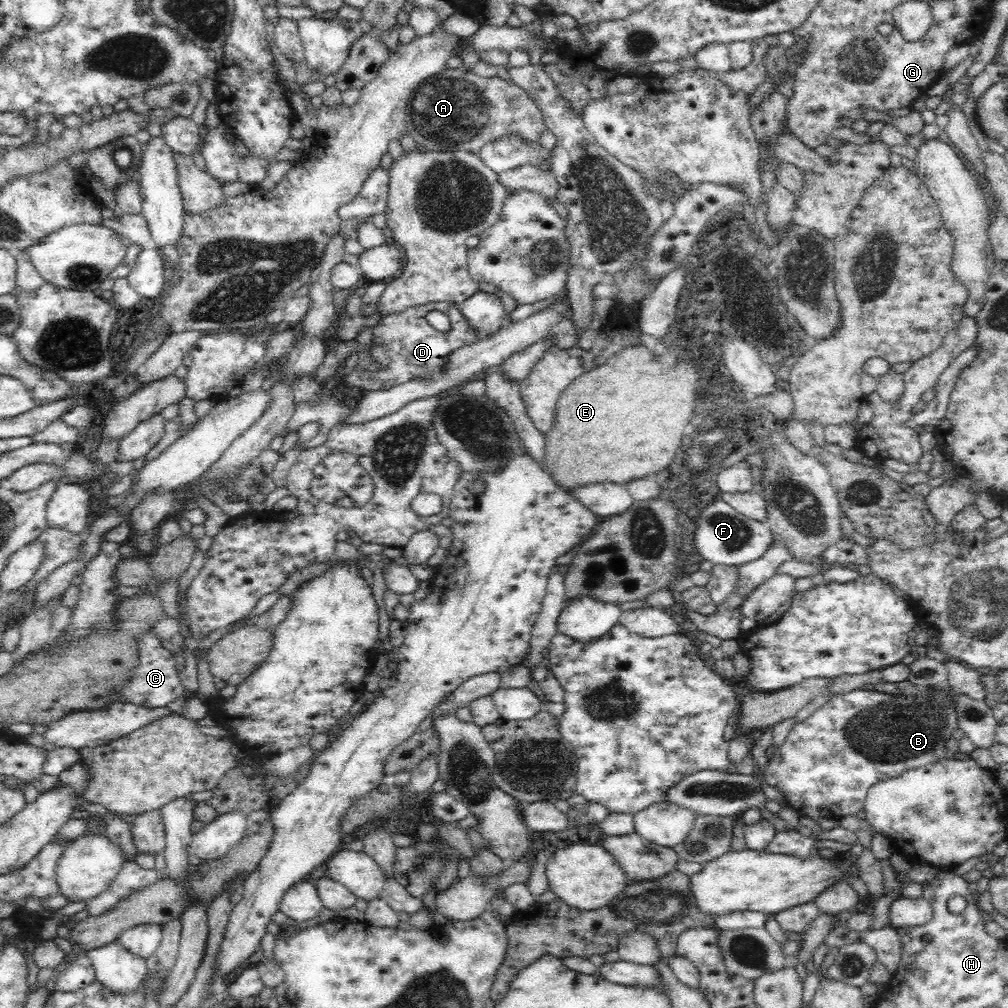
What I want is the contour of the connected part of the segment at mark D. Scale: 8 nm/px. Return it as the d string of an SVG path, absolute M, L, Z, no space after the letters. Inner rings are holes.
M430 302L420 306L410 306L400 313L391 313L378 319L371 328L373 340L370 344L370 359L378 362L376 370L366 370L355 366L351 373L344 377L346 386L360 386L364 390L387 389L409 380L435 377L446 364L452 352L476 344L488 337L480 337L464 317L460 306L449 302ZM433 310L448 316L450 328L446 332L439 332L428 323L426 315Z

